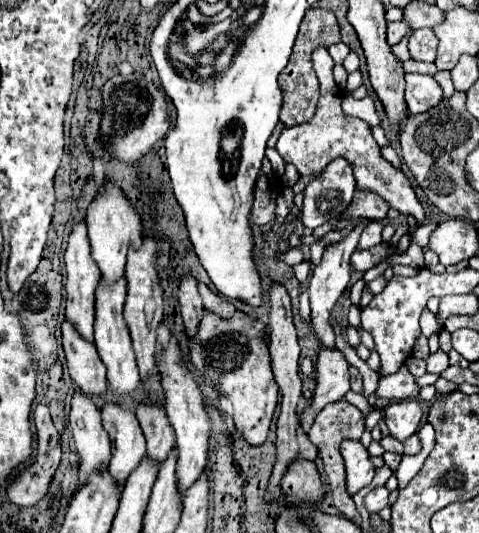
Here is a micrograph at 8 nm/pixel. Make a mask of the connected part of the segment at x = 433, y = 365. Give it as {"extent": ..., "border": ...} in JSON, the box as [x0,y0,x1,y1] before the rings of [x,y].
{"extent":[426,351,450,375],"border":[[[436,351],[436,353],[430,353],[428,355],[428,359],[426,359],[426,363],[428,363],[428,373],[436,373],[436,375],[440,375],[450,363],[448,363],[448,355],[444,353],[444,351]]]}

